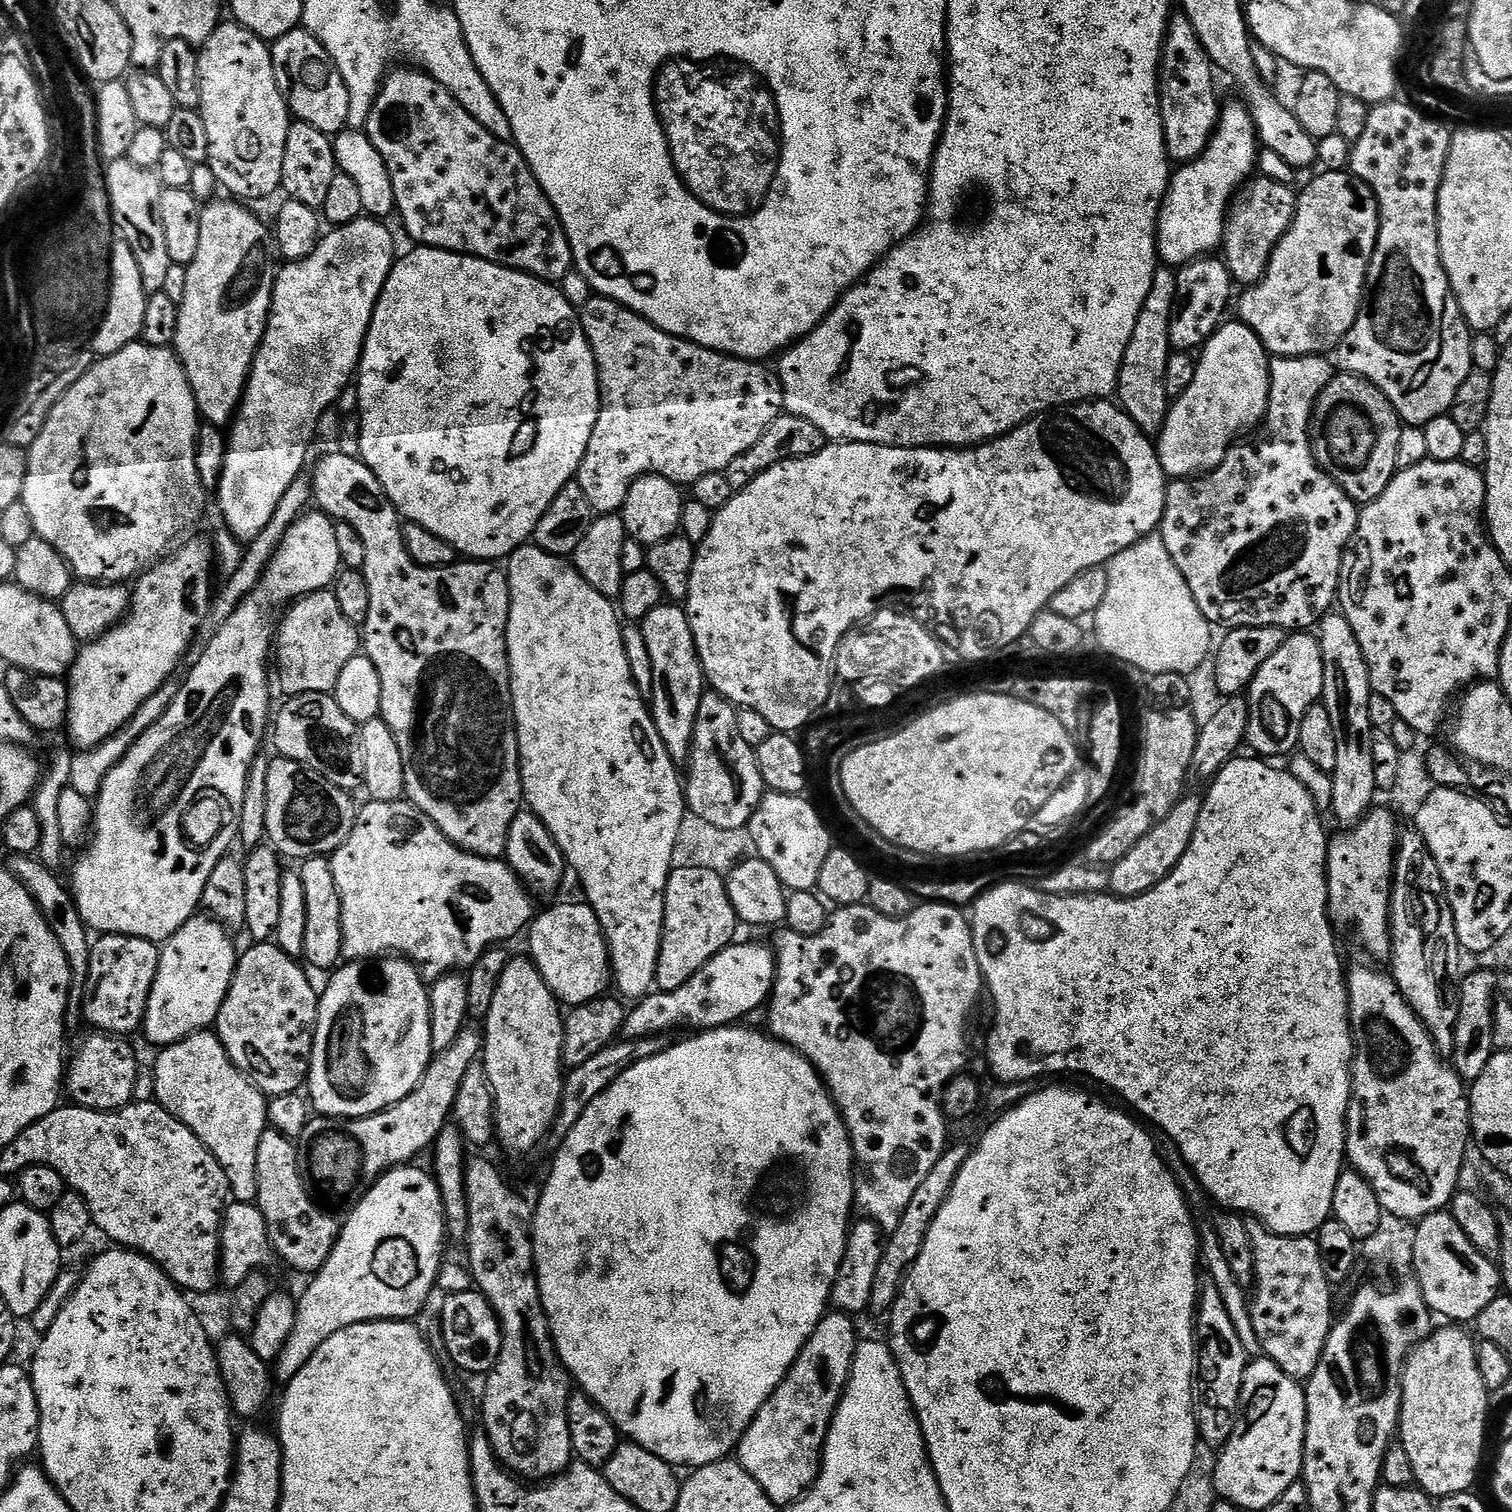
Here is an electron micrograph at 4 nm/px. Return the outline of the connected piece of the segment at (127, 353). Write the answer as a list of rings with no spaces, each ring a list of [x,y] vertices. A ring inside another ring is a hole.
[[[137,342],[97,359],[92,367],[82,374],[82,378],[78,378],[78,382],[74,382],[74,386],[70,386],[70,390],[62,394],[54,410],[50,410],[46,426],[42,426],[42,434],[38,434],[32,447],[27,449],[28,469],[22,502],[26,510],[30,510],[36,535],[50,542],[50,546],[54,546],[54,550],[62,554],[62,558],[68,562],[68,567],[81,581],[121,585],[135,581],[141,572],[151,568],[181,539],[179,536],[187,528],[194,527],[204,516],[204,503],[210,500],[210,496],[202,486],[202,478],[198,478],[196,435],[200,433],[201,423],[202,417],[196,410],[196,399],[190,390],[190,382],[180,365],[180,359],[171,347],[159,348]]]

